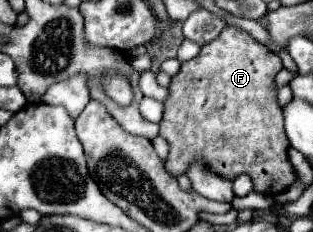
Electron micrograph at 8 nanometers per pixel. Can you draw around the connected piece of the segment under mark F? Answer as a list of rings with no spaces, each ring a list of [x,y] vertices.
[[[225,26],[225,30],[213,42],[205,44],[193,60],[183,62],[179,74],[171,78],[165,112],[159,122],[159,136],[169,144],[169,156],[165,160],[167,172],[171,176],[181,176],[191,164],[203,162],[213,174],[229,180],[235,180],[239,174],[249,174],[253,178],[255,192],[267,196],[277,196],[293,186],[297,182],[297,172],[287,156],[289,140],[283,130],[283,114],[279,112],[275,88],[275,76],[281,68],[281,58],[237,26]]]

